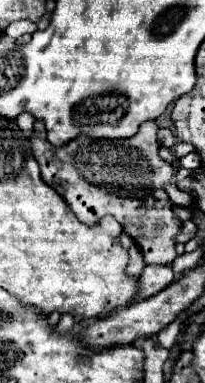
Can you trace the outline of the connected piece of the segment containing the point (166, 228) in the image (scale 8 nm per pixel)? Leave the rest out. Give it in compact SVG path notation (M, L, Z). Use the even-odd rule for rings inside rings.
M44 121L34 123L34 131L30 137L32 143L32 153L40 165L40 173L46 185L56 189L68 207L76 213L76 217L86 223L94 225L98 223L104 215L114 215L118 223L122 223L122 229L136 239L136 243L144 251L144 261L146 265L168 265L176 259L174 251L174 237L180 231L180 221L172 213L172 201L160 201L164 193L164 185L170 183L172 177L172 167L158 157L158 139L156 139L158 125L154 121L146 121L140 125L138 133L128 139L92 139L92 137L78 137L56 149L48 139L46 139L46 129Z

